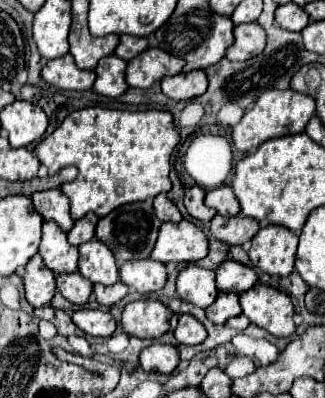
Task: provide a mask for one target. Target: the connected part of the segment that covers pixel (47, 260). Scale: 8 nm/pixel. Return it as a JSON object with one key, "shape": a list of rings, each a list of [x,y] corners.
{"shape":[[[53,221],[43,223],[43,237],[39,245],[39,255],[43,257],[43,263],[53,273],[73,273],[77,271],[77,247],[67,243],[65,231]]]}

